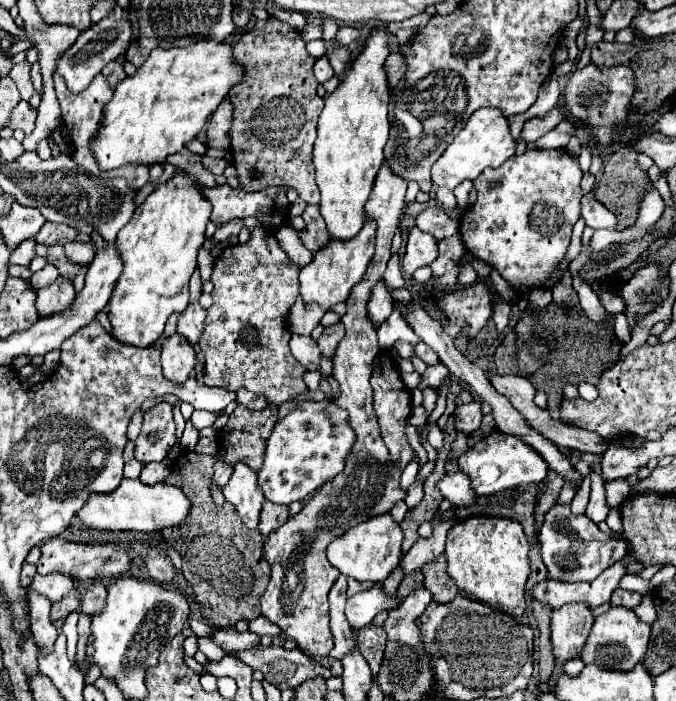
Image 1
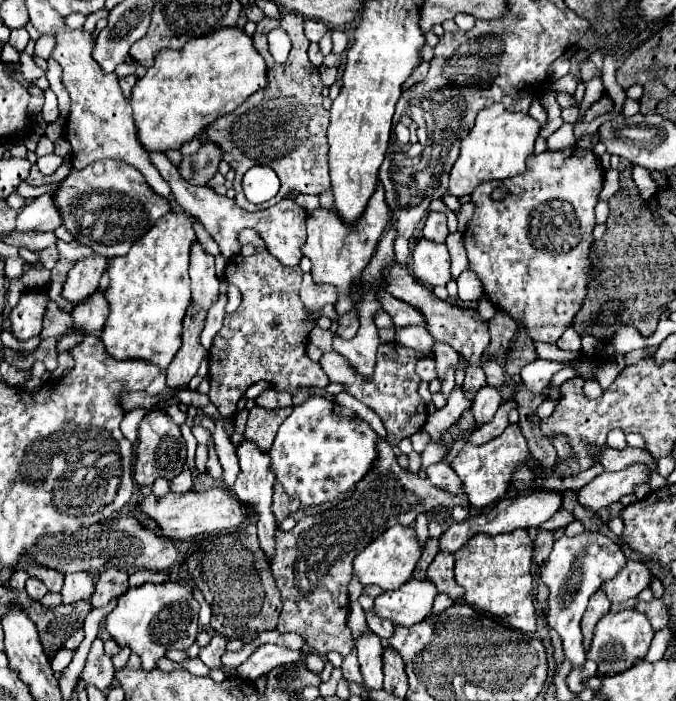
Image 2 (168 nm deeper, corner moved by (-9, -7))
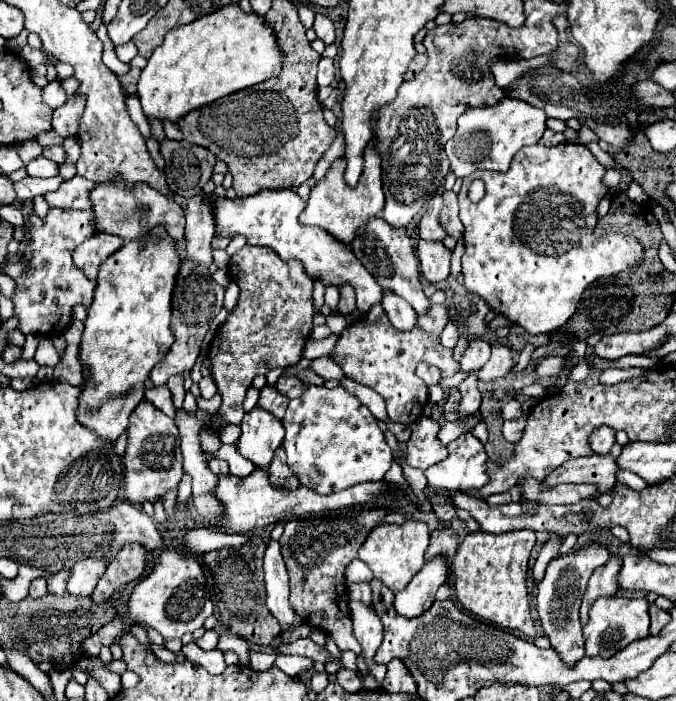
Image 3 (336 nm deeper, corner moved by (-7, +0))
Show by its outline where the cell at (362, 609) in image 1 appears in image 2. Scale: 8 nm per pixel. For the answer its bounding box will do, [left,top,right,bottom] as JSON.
[374,579,438,625]

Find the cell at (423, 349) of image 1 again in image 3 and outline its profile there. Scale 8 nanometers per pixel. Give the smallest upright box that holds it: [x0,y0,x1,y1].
[384,290,416,332]

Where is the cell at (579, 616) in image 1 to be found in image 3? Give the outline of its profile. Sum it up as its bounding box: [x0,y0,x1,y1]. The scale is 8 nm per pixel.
[580,558,620,626]

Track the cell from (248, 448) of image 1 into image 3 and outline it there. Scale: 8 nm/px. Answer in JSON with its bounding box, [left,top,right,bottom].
[258,386,288,420]

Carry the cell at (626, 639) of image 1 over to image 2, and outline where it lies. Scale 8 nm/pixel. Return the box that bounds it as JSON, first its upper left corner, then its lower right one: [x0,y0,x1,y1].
[588,609,654,675]

